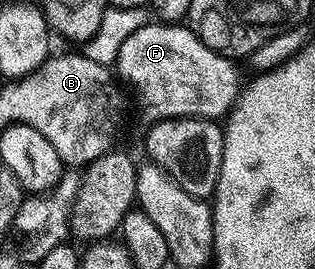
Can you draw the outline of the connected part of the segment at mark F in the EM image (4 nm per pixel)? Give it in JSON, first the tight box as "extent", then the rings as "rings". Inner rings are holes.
{"extent":[115,24,239,124],"rings":[[[148,24],[139,28],[137,32],[132,32],[131,36],[127,36],[127,40],[123,41],[123,46],[119,48],[117,61],[115,63],[116,73],[121,73],[120,81],[133,89],[133,94],[137,97],[137,102],[141,105],[141,118],[145,124],[152,124],[154,122],[162,122],[164,118],[211,118],[214,120],[221,120],[228,115],[232,110],[234,102],[237,100],[239,93],[239,85],[237,86],[237,70],[232,61],[226,58],[224,54],[217,54],[211,48],[207,48],[207,44],[203,44],[200,38],[189,29],[185,24]]]}

